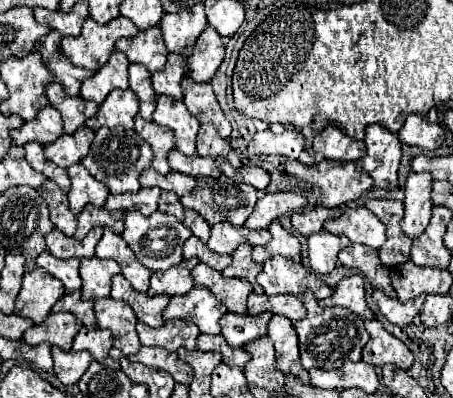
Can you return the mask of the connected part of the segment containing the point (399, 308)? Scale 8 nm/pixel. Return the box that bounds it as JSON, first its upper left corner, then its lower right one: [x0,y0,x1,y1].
[374,291,424,327]

